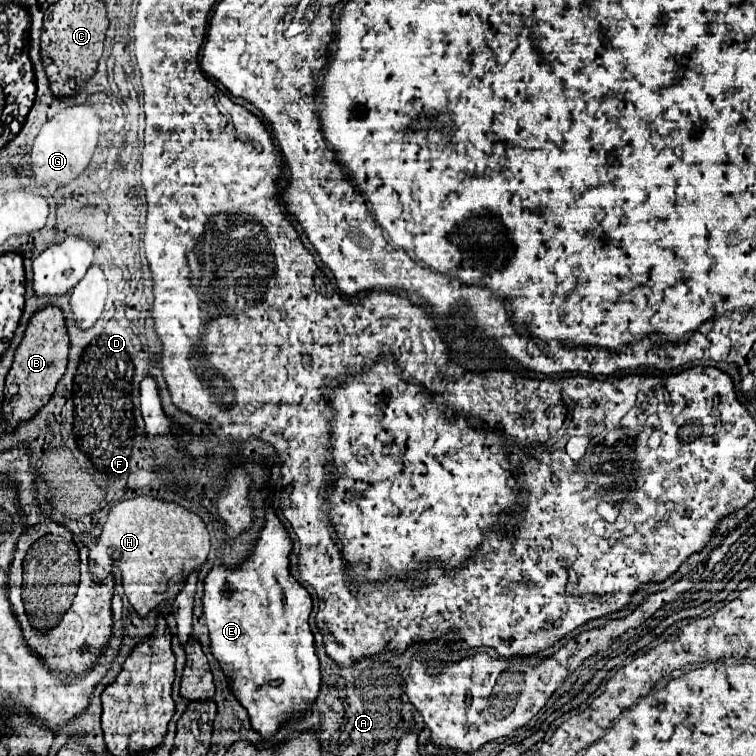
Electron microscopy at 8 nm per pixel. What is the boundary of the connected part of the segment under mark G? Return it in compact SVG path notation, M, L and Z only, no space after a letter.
M88 101L68 105L58 115L48 119L40 129L38 137L34 139L34 145L30 151L30 167L38 183L48 187L60 187L72 181L74 177L78 177L90 163L90 157L96 149L100 123L102 119L98 115L98 107Z

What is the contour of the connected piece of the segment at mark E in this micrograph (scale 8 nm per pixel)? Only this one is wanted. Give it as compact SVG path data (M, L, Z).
M268 503L266 525L260 531L260 537L250 557L234 567L214 565L204 579L202 613L210 631L210 651L226 669L238 701L242 701L250 715L252 727L262 737L272 737L278 725L286 721L292 713L306 711L320 689L320 663L314 651L314 635L308 627L312 597L290 573L290 551L292 541L284 525L276 517L274 507Z

